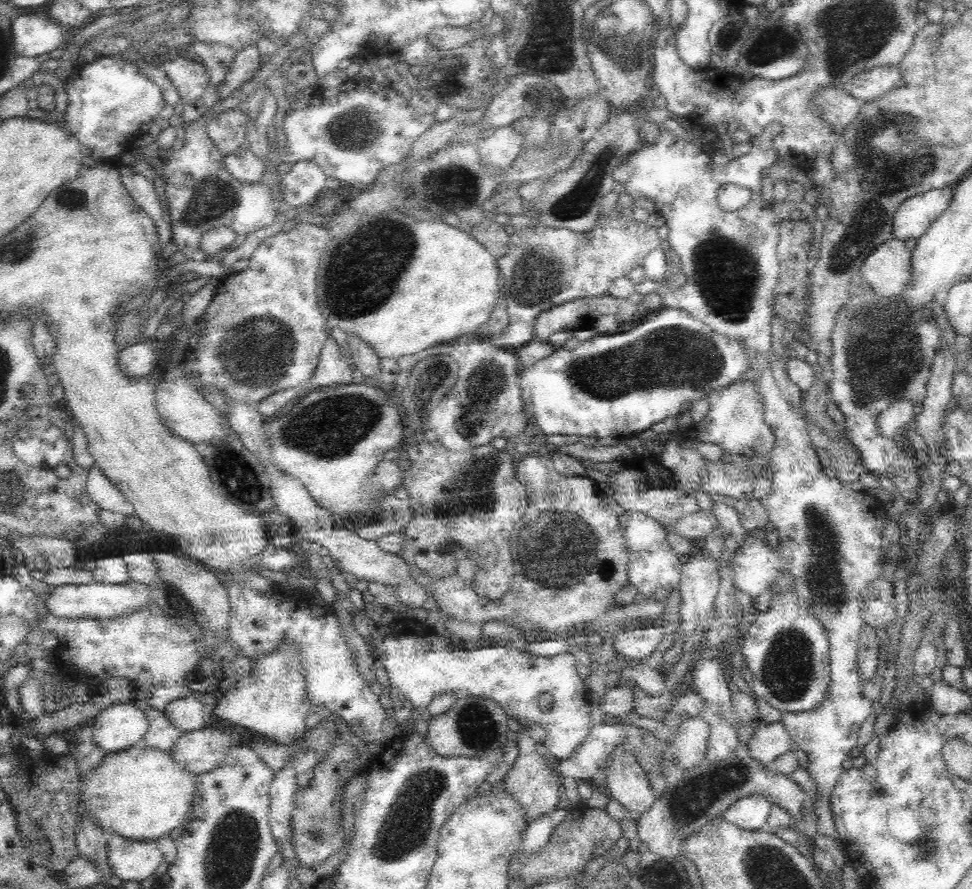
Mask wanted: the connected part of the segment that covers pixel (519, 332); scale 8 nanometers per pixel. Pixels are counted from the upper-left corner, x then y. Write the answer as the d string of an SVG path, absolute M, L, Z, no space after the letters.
M617 209L610 218L598 218L598 224L590 232L573 232L568 228L550 228L546 226L532 226L530 228L516 229L510 234L510 246L508 252L497 260L499 265L500 293L506 295L507 313L509 316L508 328L490 337L488 340L493 346L500 349L516 351L525 346L534 338L534 323L538 315L545 310L560 306L564 302L590 296L604 296L614 280L627 276L638 267L641 267L648 252L652 248L660 246L656 226L647 226L646 223L632 219L627 223L622 220L620 209Z

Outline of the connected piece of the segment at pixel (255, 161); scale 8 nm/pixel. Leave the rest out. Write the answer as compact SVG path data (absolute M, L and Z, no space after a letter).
M247 149L237 154L228 154L224 159L225 169L240 182L258 182L262 180L266 162L264 158L258 158Z

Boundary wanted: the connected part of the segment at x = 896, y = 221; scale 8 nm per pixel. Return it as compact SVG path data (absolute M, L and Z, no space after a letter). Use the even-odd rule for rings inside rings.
M945 187L902 202L893 217L894 237L902 241L920 239L930 224L950 207L952 196L953 188Z

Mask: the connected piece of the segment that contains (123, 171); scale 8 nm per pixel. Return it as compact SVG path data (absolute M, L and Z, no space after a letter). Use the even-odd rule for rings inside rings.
M129 165L120 166L120 178L134 203L140 209L146 211L155 222L159 222L163 216L163 208L159 196L155 192L155 186L146 176L136 173L134 167Z

